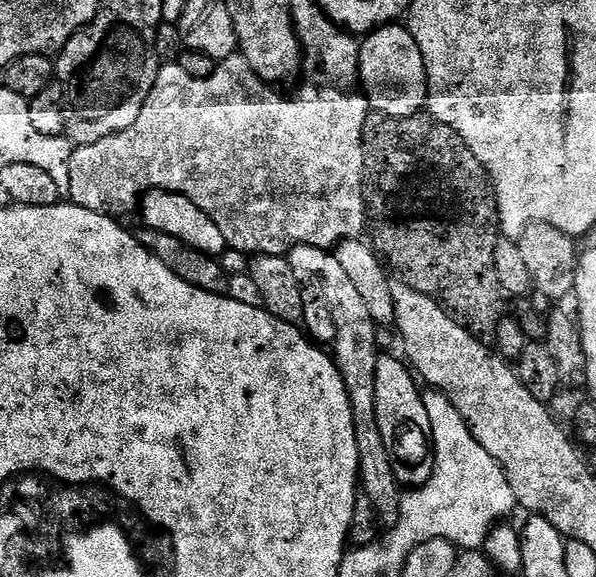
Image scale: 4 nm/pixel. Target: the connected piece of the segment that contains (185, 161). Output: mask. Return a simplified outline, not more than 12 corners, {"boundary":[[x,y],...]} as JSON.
{"boundary":[[321,28],[321,85],[162,83],[80,149],[81,207],[174,192],[232,251],[367,232],[363,48]]}

